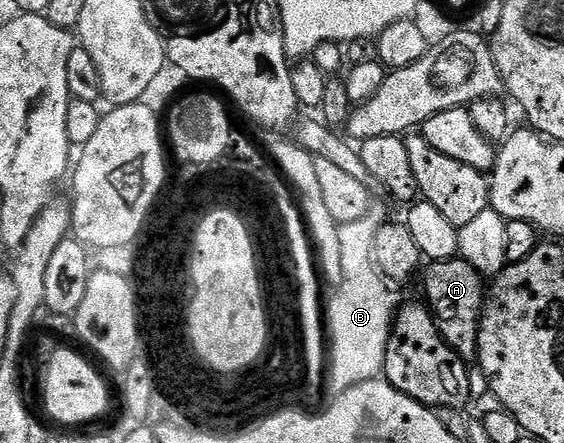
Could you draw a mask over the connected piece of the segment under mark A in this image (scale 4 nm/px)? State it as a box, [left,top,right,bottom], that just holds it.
[424,258,486,362]

